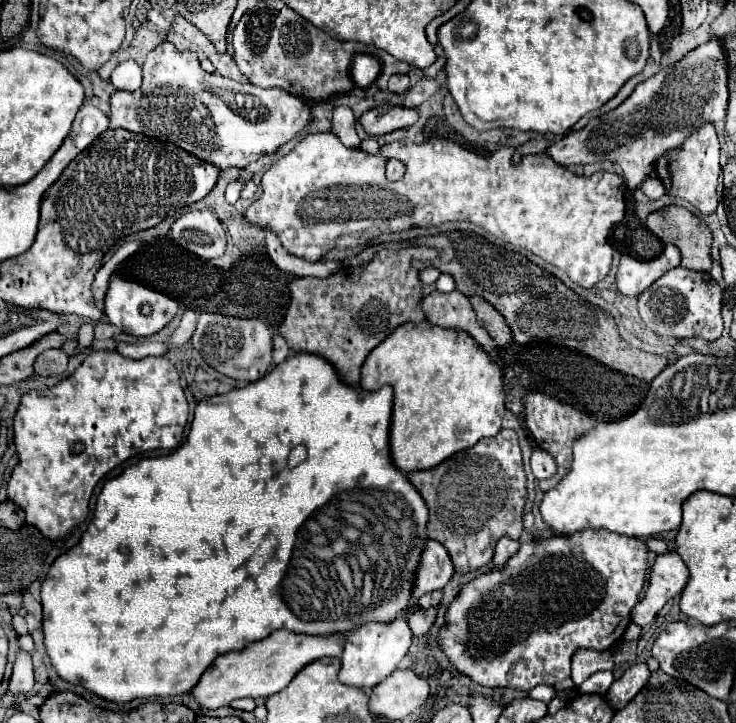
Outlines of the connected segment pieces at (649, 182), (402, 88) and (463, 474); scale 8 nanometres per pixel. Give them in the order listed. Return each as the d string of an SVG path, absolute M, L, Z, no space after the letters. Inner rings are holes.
M648 176L648 178L646 178L638 188L640 188L640 190L644 192L644 196L650 198L650 200L658 200L658 198L662 198L662 196L666 194L662 182L656 180L656 178L650 178L650 176Z
M394 74L394 76L390 76L390 80L388 80L388 90L390 90L390 92L396 92L396 94L406 92L408 86L410 86L410 80L408 80L406 74Z
M510 428L450 456L436 468L410 472L408 480L428 506L428 536L444 544L458 574L484 566L492 560L494 546L502 536L518 540L524 530L522 516L528 500L526 474L518 436Z

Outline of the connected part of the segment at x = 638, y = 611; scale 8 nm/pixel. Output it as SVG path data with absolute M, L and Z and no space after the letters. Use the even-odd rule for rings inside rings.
M676 552L656 556L650 566L650 584L644 598L634 606L630 618L638 626L646 626L664 608L668 600L678 596L688 582L688 568Z

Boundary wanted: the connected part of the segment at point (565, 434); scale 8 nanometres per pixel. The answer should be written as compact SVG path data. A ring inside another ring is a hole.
M538 392L526 394L524 404L526 404L524 416L526 416L526 426L528 426L530 434L534 436L536 444L538 444L540 448L544 448L546 452L550 452L550 454L556 458L556 464L558 464L556 474L554 474L552 478L540 482L540 488L542 488L544 492L548 492L548 490L552 490L552 488L566 476L566 472L568 472L568 468L570 468L570 464L572 464L572 444L574 444L582 434L586 434L588 430L592 430L592 428L596 426L596 418L588 416L586 412L582 412L582 410L578 410L578 408L570 408L570 406L566 406L566 404L558 404L554 398L550 398L550 396L546 396L546 394L538 394Z

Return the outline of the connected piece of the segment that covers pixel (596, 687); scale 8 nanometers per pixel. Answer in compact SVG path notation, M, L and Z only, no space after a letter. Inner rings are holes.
M604 670L604 672L596 672L596 674L592 674L592 676L580 686L580 692L582 692L582 694L600 694L600 696L604 696L606 690L610 688L612 680L614 680L612 672L606 672L606 670Z

